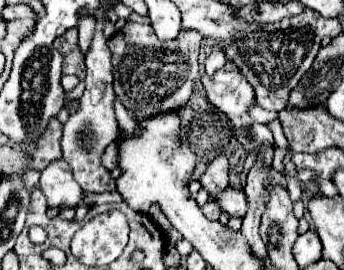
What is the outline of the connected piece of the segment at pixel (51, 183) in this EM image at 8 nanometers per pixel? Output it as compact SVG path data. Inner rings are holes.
M54 160L40 174L40 188L48 200L48 206L76 206L82 200L82 188L72 176L70 166L64 160Z

